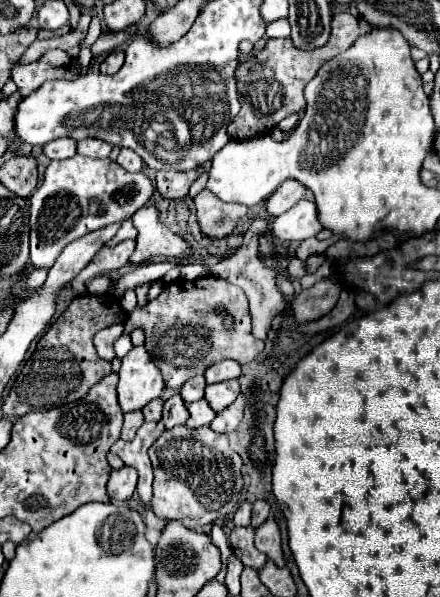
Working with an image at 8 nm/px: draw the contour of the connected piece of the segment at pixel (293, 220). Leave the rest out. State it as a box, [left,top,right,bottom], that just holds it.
[269,200,323,242]

